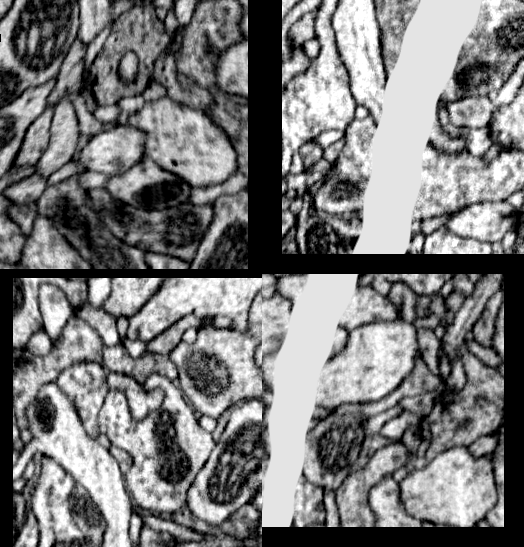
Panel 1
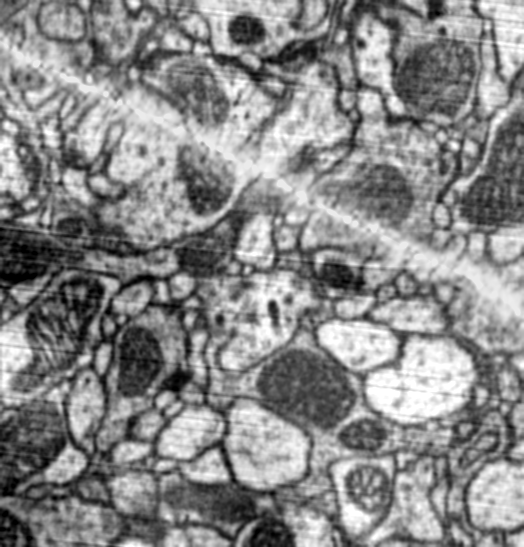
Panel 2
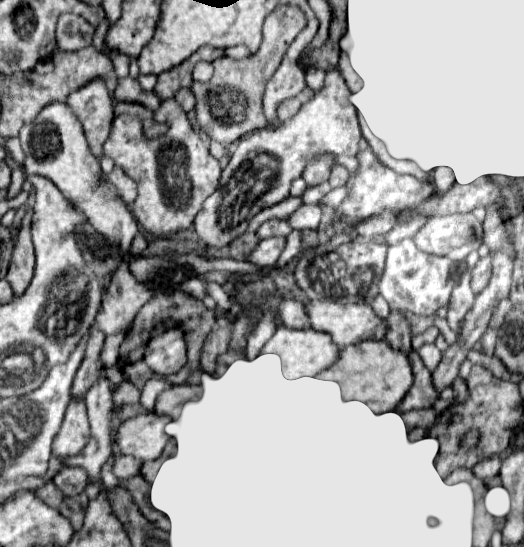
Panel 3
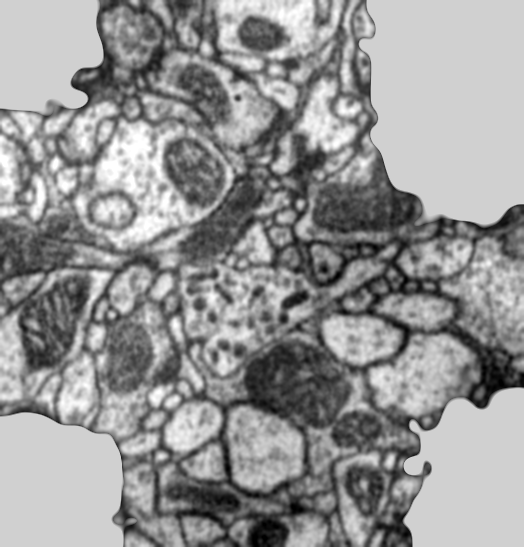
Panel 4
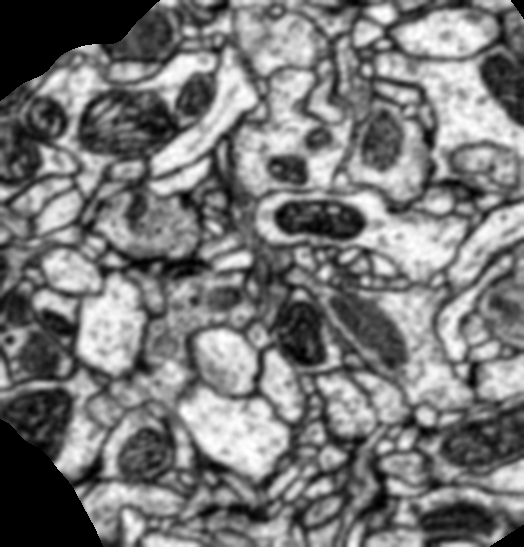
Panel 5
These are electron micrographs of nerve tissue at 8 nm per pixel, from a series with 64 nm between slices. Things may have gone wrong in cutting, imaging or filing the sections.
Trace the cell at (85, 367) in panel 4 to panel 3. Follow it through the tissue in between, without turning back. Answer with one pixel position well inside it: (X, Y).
(70, 441)

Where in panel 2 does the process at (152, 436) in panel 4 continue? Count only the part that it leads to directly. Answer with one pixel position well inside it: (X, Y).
(127, 452)

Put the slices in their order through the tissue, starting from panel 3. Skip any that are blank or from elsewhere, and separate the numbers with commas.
3, 1, 5, 2, 4

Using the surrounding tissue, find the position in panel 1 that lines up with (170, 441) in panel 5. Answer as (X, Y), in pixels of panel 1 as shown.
(346, 424)

